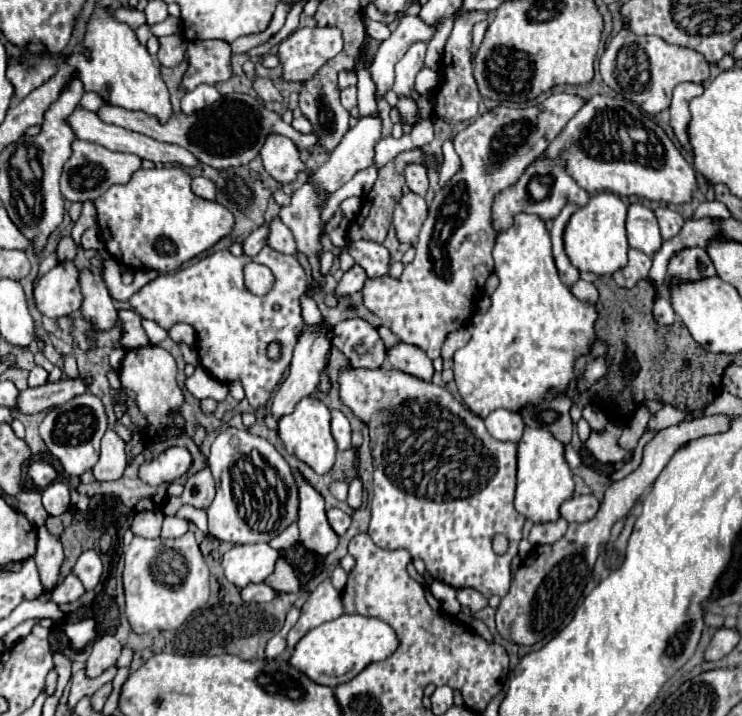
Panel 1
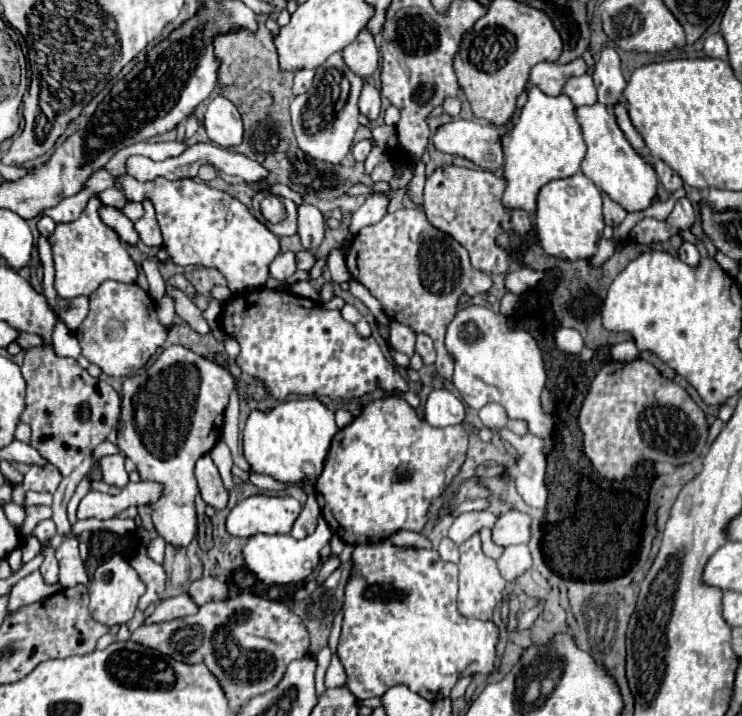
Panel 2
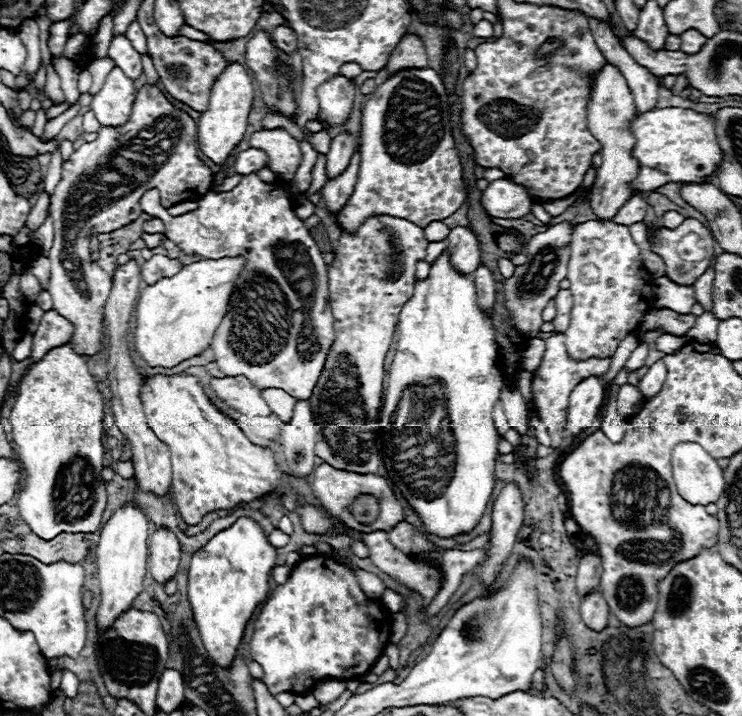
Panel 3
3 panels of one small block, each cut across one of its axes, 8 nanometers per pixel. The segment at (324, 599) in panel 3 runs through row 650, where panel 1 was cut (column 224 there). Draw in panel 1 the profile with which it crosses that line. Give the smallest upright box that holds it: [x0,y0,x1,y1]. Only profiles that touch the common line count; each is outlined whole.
[128,246,308,408]

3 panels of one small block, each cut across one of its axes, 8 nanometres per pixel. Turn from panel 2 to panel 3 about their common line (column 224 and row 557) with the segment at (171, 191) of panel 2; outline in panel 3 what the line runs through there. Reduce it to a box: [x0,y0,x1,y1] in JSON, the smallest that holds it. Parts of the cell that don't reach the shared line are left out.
[188,516,276,666]

